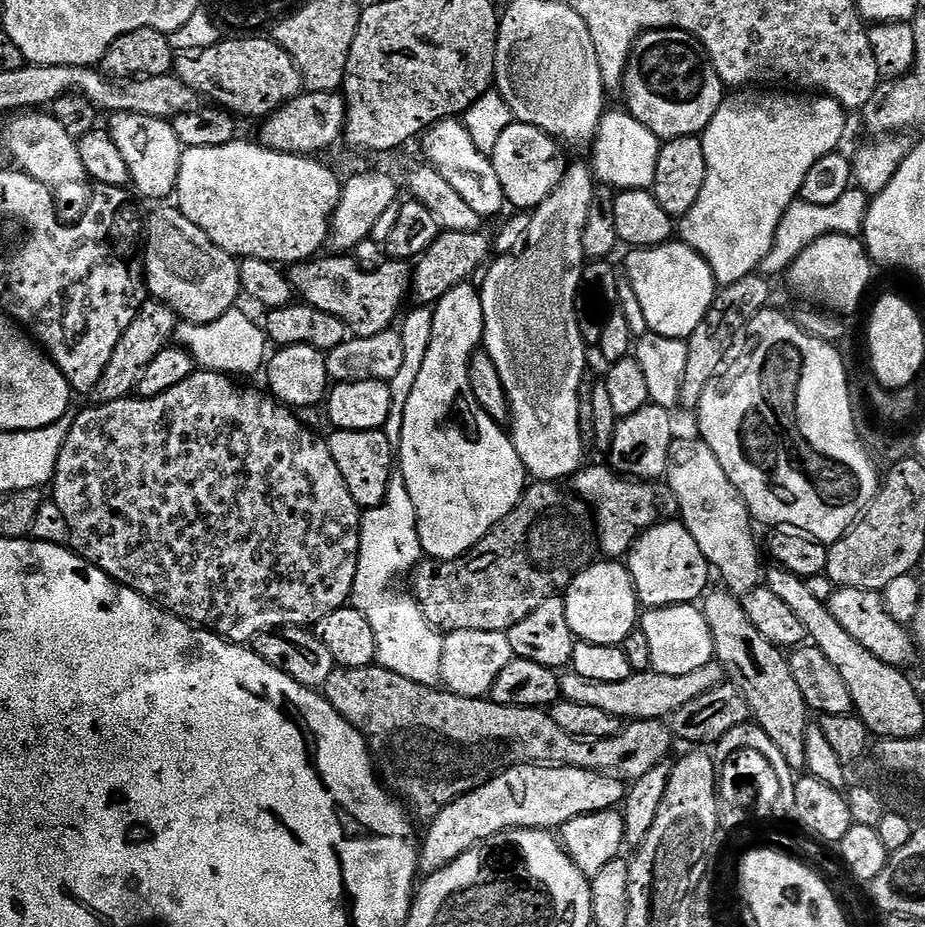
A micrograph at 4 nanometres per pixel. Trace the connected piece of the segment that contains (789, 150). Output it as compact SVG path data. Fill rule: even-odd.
M736 90L722 102L718 114L708 123L708 129L702 133L704 149L706 150L706 162L708 163L708 173L706 182L702 186L702 194L698 194L698 202L684 216L678 220L678 236L685 244L689 244L694 251L704 259L710 266L714 274L717 285L733 284L738 282L738 278L746 278L753 275L759 269L760 263L766 258L770 246L774 242L774 234L778 230L778 222L788 205L800 195L800 187L807 172L819 159L825 158L830 153L837 151L841 146L840 139L844 136L844 127L847 126L846 109L831 96L823 94L793 94L788 90Z

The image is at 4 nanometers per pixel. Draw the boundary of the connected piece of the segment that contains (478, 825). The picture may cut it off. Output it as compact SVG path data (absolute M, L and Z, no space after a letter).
M515 764L497 774L490 782L478 786L473 792L467 792L454 802L450 802L427 825L428 833L423 833L420 850L420 872L431 874L442 870L450 862L454 862L466 850L470 850L482 840L489 840L499 832L508 832L511 828L543 828L559 830L570 818L578 818L591 812L606 812L623 805L626 795L625 781L619 776L610 776L607 772L582 770L581 768L565 768L547 764Z

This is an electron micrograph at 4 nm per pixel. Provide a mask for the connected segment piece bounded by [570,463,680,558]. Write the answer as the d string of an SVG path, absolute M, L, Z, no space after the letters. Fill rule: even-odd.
M607 463L590 464L581 467L580 471L571 477L570 485L572 484L571 491L592 510L598 548L605 557L627 557L628 551L642 533L661 521L671 521L679 513L678 502L668 487L622 476Z

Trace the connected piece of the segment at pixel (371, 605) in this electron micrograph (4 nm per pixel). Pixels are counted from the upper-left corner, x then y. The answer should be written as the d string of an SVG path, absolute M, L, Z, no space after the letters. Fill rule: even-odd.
M396 474L392 477L384 503L367 509L360 517L360 553L350 604L366 614L370 627L374 629L374 638L378 642L376 664L379 667L403 672L406 678L434 688L444 678L444 636L426 618L411 591L399 592L392 588L403 572L411 573L421 560L414 502L410 502L410 490L406 490L404 477Z

